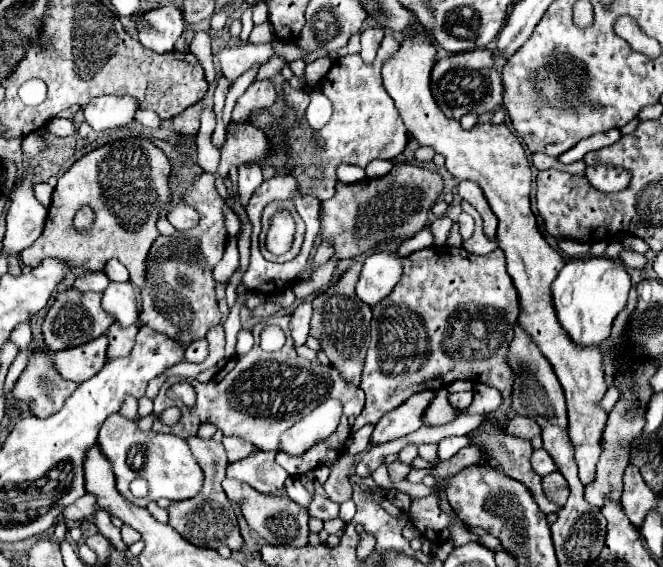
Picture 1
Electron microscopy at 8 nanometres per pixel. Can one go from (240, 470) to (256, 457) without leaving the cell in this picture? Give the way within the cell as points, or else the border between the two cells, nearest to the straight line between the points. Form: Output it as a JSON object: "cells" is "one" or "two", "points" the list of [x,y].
{"cells":"one","points":[[248,465]]}

